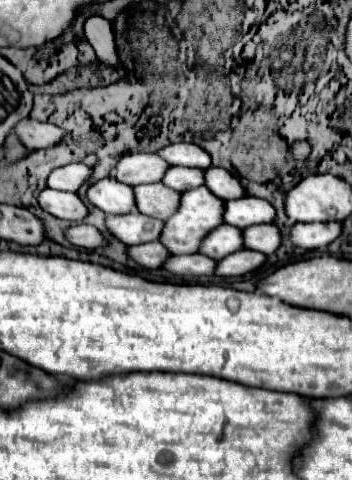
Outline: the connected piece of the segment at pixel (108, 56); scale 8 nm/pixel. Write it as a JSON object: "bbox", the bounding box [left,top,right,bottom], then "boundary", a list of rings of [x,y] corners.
{"bbox":[84,16,122,68],"boundary":[[[90,16],[84,24],[84,32],[88,42],[94,46],[100,62],[104,62],[110,68],[122,68],[122,64],[118,64],[116,40],[108,20],[104,20],[102,16]]]}

